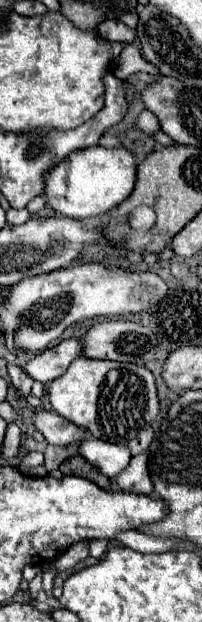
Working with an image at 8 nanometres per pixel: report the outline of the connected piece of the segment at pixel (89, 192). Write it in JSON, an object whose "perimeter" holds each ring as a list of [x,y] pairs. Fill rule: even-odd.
{"perimeter":[[[86,148],[72,152],[56,168],[46,174],[46,198],[48,204],[62,216],[84,220],[100,216],[122,204],[136,182],[136,160],[126,148]]]}

